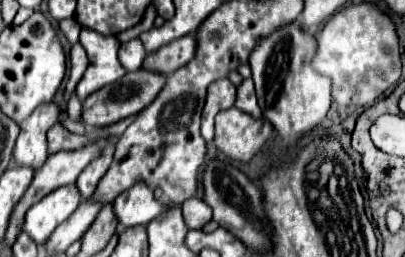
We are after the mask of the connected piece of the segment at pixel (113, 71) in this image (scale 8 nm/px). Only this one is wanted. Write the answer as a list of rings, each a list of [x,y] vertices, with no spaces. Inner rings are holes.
[[[81,30],[81,44],[89,56],[89,68],[85,70],[75,92],[79,100],[85,100],[89,94],[101,90],[103,86],[117,82],[125,74],[125,68],[117,58],[117,38],[107,38],[93,30]]]

